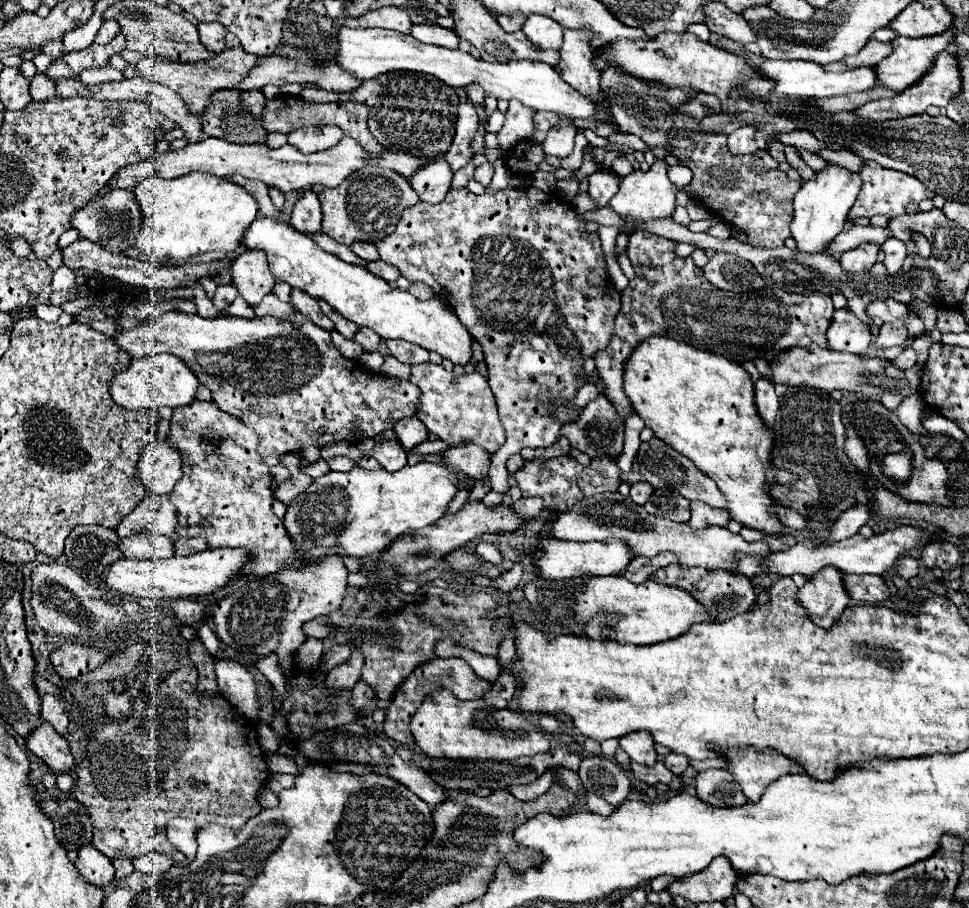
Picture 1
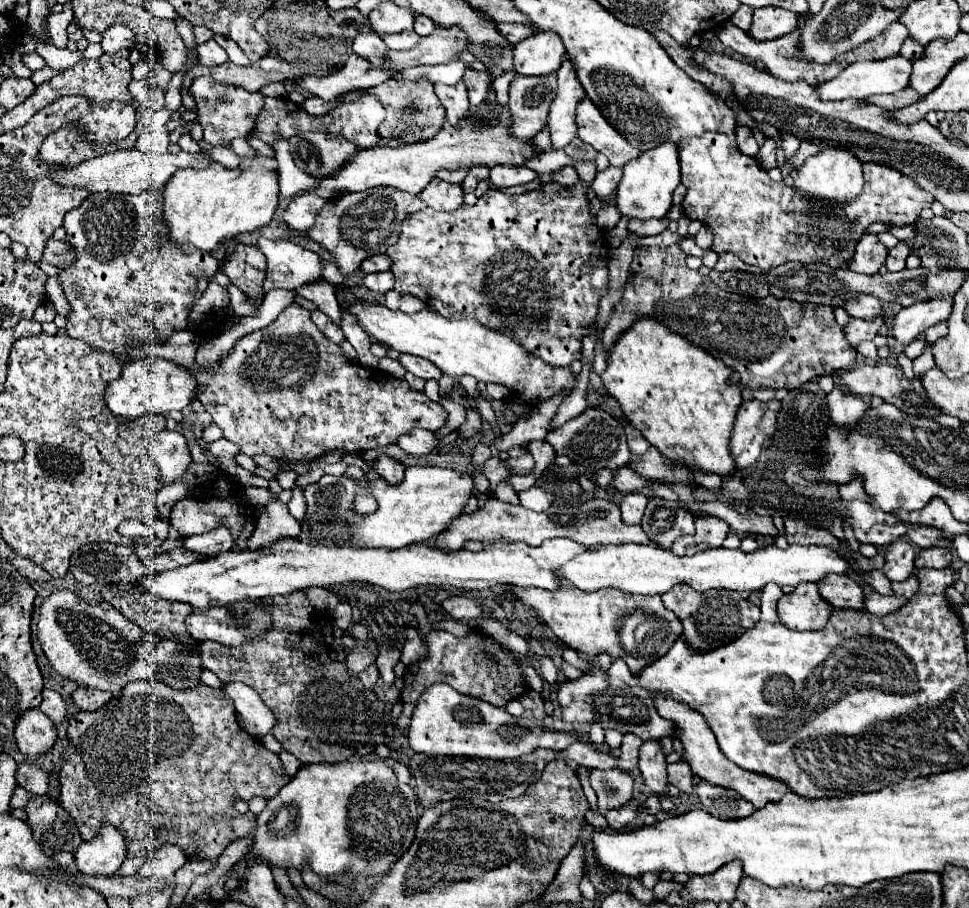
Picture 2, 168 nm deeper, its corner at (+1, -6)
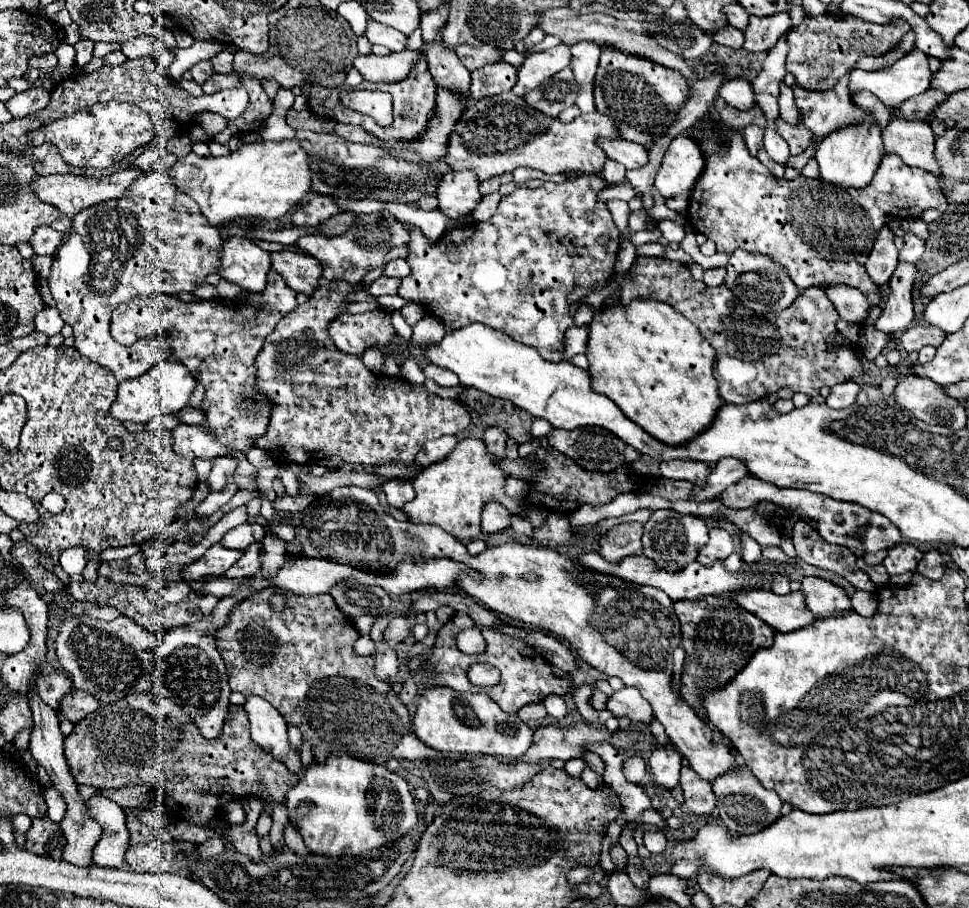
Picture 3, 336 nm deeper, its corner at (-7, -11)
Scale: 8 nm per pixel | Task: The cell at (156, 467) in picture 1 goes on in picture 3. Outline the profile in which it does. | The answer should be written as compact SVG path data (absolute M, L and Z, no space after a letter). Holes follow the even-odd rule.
M271 269L269 279L267 279L267 289L263 291L263 299L267 299L267 303L263 303L263 307L251 307L251 303L247 303L247 299L243 299L243 297L239 297L235 301L215 299L215 301L201 301L201 303L183 303L179 299L169 299L165 295L151 295L151 297L137 297L133 301L127 301L113 311L111 335L115 341L119 341L121 345L131 345L143 337L151 337L157 333L169 333L167 343L171 345L173 355L177 355L181 359L181 363L191 371L191 375L199 383L205 385L205 399L201 403L201 409L207 415L207 427L213 429L213 435L201 427L183 425L183 423L177 425L171 431L173 433L173 451L177 457L195 461L195 459L215 459L215 457L227 455L229 449L245 453L247 449L253 447L253 439L263 435L263 431L267 429L269 407L267 407L267 401L257 393L257 387L255 387L255 377L257 377L255 375L257 373L255 357L261 351L265 337L275 329L277 321L297 307L297 293L291 291L291 287L285 283L285 279L277 271Z

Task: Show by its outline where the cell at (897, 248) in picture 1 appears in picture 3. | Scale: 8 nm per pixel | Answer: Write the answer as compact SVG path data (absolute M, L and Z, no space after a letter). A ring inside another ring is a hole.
M913 233L905 235L905 247L899 251L901 263L917 263L925 251L925 241Z

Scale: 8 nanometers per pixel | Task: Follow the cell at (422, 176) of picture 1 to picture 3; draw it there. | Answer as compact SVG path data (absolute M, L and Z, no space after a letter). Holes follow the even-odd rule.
M449 171L441 177L437 187L437 211L453 219L469 215L481 201L477 187L479 181L471 171Z

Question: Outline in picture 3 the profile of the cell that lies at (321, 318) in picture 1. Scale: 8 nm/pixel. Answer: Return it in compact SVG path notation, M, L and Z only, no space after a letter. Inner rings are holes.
M383 309L363 313L359 321L343 323L335 319L329 323L329 335L335 345L349 355L361 355L367 347L387 347L395 341L391 317Z

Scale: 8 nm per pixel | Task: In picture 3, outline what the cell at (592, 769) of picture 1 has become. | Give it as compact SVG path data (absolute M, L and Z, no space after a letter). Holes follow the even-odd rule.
M629 757L625 763L623 763L623 775L627 777L627 781L631 783L641 783L641 779L647 775L647 765L641 757Z

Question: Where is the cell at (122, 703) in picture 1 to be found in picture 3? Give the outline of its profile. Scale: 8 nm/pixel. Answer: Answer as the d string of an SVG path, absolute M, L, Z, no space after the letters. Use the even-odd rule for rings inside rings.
M71 691L63 697L61 703L61 711L57 713L59 719L67 719L71 723L79 723L81 719L85 719L87 715L91 715L93 711L97 711L101 705L101 701L97 701L91 693L87 691Z

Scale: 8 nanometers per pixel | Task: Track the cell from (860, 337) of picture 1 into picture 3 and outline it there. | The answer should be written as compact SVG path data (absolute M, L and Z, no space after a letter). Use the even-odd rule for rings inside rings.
M899 263L889 285L891 295L881 311L881 315L873 321L875 329L883 333L897 333L909 327L913 321L913 301L911 301L911 289L915 281L915 265Z

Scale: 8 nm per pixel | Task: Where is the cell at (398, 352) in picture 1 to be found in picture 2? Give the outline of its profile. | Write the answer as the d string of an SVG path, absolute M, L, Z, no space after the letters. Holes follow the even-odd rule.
M401 354L399 362L405 366L405 370L413 372L415 376L419 376L419 378L423 378L423 380L431 380L431 378L433 378L433 380L439 380L439 378L443 376L443 372L441 372L439 368L435 368L433 362L427 362L427 360L423 360L423 358L415 358L415 356L411 356L411 354Z

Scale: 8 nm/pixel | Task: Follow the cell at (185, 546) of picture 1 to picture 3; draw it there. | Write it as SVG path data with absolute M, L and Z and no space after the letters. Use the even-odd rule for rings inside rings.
M245 521L243 525L231 529L229 533L223 535L223 539L219 541L223 547L227 549L245 549L247 545L259 541L265 537L265 529L259 525L259 523L251 523L251 521Z

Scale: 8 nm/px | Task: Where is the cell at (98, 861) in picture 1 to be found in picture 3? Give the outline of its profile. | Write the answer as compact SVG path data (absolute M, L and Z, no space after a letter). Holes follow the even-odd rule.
M91 797L87 805L91 807L91 817L97 819L103 829L99 843L93 847L93 863L99 867L125 869L125 853L127 847L131 847L125 811L105 797Z

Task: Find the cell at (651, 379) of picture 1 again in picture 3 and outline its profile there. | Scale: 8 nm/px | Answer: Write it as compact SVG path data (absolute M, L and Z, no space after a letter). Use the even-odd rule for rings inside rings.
M635 299L635 303L627 307L605 305L601 311L595 311L593 321L589 323L587 359L591 365L593 389L613 399L631 421L667 445L679 447L701 435L701 431L711 427L721 405L725 405L717 391L717 379L713 377L715 349L691 321L677 313L669 303Z

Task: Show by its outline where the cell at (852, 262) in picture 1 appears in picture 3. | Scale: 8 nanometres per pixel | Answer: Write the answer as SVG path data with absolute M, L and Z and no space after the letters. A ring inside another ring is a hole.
M885 225L879 231L879 237L877 237L877 241L875 241L875 245L873 245L871 253L869 253L869 259L865 263L865 269L867 269L871 281L877 287L885 285L891 279L895 267L897 267L897 255L899 253L895 249L893 237L895 237L893 231Z

